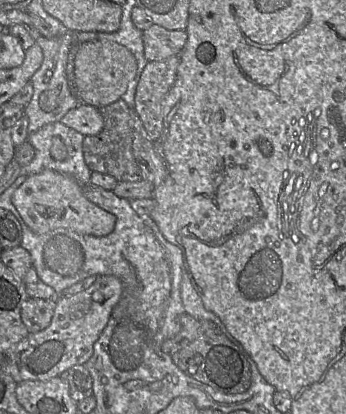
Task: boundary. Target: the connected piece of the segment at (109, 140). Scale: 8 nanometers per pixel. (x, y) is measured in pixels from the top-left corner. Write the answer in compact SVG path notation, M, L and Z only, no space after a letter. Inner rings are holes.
M118 100L100 108L104 120L103 130L94 136L85 136L82 149L86 165L92 172L107 174L117 182L137 182L143 180L141 171L132 153L131 110L123 100Z

